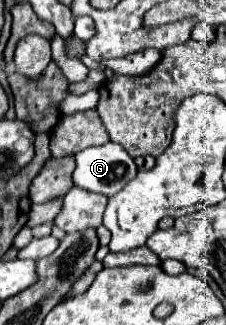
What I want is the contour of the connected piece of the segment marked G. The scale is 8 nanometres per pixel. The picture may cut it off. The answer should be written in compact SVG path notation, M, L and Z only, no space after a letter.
M116 142L84 148L74 158L74 186L104 196L118 194L138 174L134 160Z

